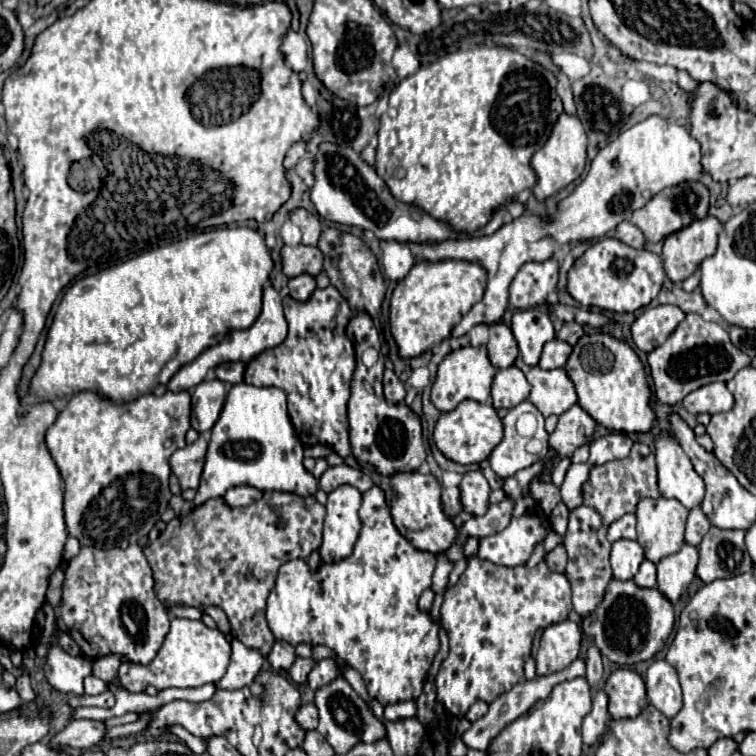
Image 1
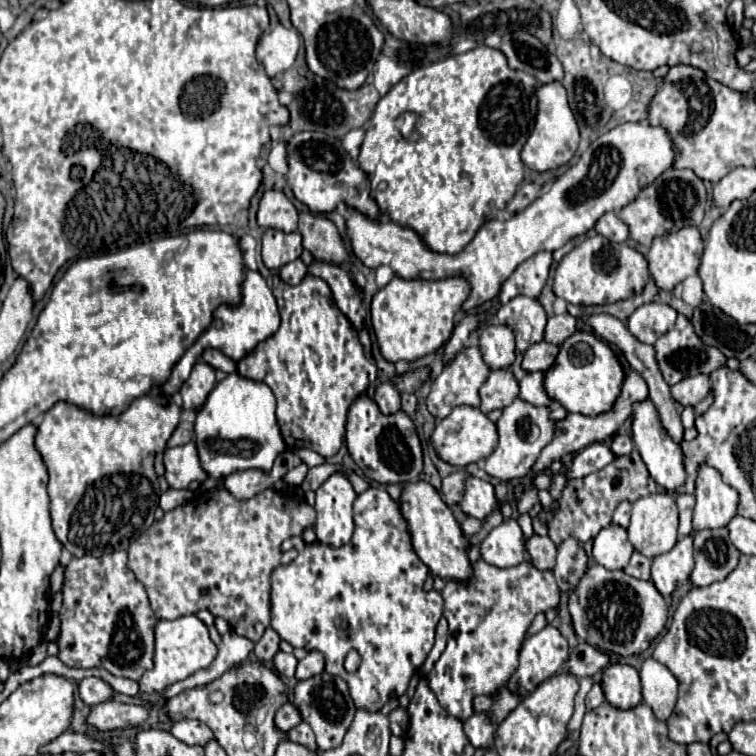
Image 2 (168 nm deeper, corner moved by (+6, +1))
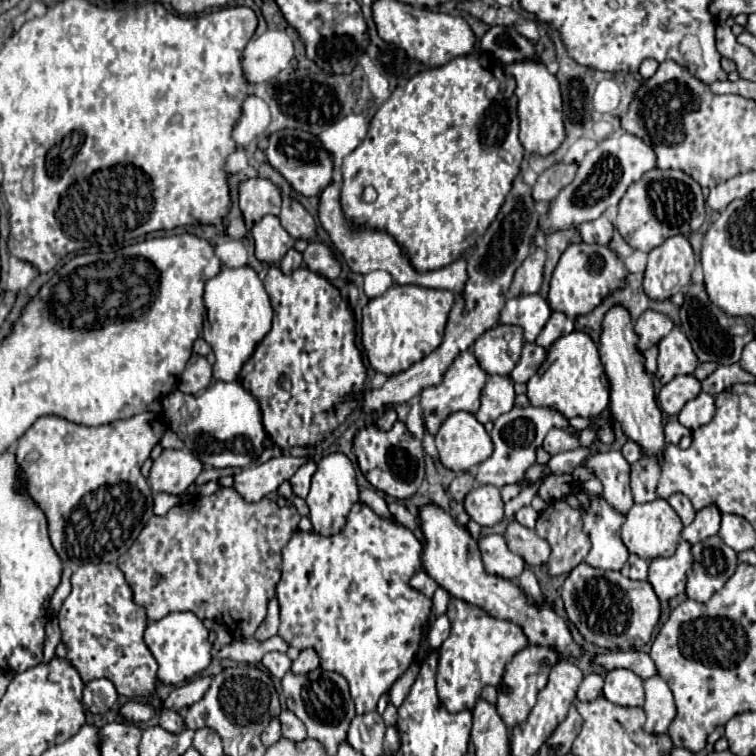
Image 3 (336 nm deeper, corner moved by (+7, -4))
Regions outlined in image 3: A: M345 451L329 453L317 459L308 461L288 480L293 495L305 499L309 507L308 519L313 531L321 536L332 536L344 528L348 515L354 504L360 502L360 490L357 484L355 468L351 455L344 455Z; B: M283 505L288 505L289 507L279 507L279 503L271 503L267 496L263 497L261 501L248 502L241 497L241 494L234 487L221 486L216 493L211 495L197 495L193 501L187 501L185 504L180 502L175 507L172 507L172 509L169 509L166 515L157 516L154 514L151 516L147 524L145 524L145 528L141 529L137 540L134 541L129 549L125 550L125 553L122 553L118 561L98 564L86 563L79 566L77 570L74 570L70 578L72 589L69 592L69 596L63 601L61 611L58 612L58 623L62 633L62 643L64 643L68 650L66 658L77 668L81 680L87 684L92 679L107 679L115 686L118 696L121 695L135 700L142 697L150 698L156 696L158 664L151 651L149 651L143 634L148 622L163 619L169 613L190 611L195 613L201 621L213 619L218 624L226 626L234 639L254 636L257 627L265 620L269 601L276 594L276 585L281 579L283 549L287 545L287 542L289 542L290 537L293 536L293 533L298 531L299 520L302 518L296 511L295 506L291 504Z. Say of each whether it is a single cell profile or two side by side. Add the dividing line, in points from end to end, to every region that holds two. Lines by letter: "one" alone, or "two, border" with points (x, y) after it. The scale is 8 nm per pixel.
A: two, border (315, 459), (316, 469), (310, 476), (309, 490), (305, 498)
B: two, border (116, 562), (131, 589), (132, 598), (145, 611), (148, 621)

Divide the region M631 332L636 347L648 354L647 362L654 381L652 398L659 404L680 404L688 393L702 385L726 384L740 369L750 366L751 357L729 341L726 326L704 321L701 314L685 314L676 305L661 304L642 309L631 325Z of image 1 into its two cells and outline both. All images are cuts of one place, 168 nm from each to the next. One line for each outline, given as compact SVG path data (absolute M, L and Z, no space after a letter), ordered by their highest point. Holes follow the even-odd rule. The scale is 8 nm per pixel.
M661 304L655 308L642 309L631 325L633 342L638 349L650 354L656 347L664 344L673 329L684 319L685 313L676 305Z
M687 313L664 344L647 355L652 381L652 398L666 405L680 404L688 393L702 385L731 381L743 367L749 367L751 357L737 349L731 341L726 326L704 321L701 314Z

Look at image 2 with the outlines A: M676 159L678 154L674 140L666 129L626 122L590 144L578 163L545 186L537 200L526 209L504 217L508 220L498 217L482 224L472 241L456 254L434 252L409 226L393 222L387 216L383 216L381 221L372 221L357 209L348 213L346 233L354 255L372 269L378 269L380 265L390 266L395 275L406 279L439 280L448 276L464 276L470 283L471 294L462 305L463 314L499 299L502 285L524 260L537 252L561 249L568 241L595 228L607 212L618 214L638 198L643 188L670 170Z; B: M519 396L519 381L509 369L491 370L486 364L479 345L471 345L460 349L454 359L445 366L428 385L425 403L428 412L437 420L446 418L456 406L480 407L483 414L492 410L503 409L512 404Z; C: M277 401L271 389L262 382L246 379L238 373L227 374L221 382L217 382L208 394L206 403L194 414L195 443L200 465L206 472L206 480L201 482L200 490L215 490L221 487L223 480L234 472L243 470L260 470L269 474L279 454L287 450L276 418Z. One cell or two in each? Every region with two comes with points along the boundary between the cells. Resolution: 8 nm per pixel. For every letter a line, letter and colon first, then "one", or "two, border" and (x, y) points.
A: one
B: two, border (491, 370), (479, 387), (480, 406)
C: one

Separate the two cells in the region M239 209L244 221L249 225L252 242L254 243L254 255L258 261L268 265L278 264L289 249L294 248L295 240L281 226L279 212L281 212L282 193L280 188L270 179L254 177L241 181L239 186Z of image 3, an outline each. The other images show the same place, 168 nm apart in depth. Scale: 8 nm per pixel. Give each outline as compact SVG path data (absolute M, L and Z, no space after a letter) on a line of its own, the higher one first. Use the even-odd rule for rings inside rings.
M254 177L241 181L239 186L239 209L247 225L259 221L264 215L279 216L282 193L270 179Z
M264 215L249 225L249 230L258 261L268 265L278 264L287 251L294 248L295 240L282 228L279 216Z

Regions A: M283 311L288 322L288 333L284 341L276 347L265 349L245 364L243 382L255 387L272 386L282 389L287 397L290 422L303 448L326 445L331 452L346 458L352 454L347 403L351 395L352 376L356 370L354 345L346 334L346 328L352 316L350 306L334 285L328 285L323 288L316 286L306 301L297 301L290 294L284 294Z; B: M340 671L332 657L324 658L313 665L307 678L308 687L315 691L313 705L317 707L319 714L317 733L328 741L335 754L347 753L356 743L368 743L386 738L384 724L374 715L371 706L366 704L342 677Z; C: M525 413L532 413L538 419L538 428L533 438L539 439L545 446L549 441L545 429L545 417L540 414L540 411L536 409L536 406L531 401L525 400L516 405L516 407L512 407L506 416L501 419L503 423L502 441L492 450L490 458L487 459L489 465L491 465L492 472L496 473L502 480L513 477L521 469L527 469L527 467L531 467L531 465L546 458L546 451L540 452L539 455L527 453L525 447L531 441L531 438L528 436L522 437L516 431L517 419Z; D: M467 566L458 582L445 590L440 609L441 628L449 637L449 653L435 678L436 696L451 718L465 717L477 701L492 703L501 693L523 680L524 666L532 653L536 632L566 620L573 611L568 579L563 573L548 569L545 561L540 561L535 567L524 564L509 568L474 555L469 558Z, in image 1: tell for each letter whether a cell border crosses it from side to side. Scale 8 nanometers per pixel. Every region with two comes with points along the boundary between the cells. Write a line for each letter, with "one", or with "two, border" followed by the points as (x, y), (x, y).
A: one
B: two, border (340, 673), (327, 683), (315, 691)
C: one
D: one

